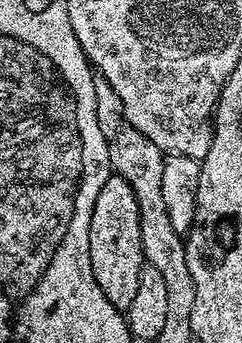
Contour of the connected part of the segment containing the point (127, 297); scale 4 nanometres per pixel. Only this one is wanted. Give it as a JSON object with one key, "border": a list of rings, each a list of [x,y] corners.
{"border":[[[112,174],[101,186],[97,202],[93,202],[93,218],[89,222],[89,262],[93,262],[93,278],[101,286],[101,294],[113,306],[126,310],[137,298],[137,282],[144,266],[141,246],[141,218],[137,210],[137,194],[125,178]]]}

